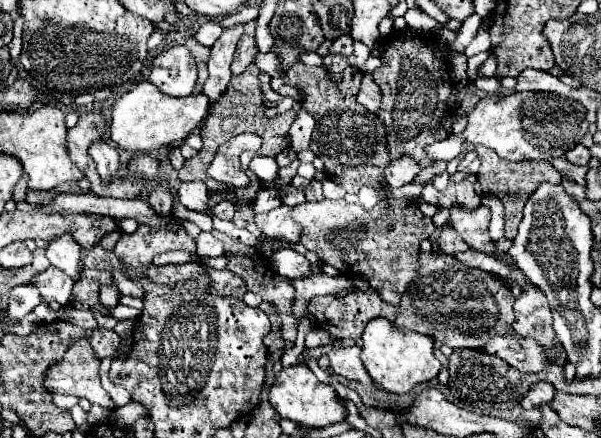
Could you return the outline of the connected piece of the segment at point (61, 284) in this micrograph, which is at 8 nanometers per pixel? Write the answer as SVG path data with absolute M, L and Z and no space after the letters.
M50 266L42 274L30 278L26 284L28 286L34 286L40 292L40 298L42 298L44 304L58 302L58 304L64 306L68 302L68 298L70 298L70 292L72 292L72 284L74 282L62 270Z

